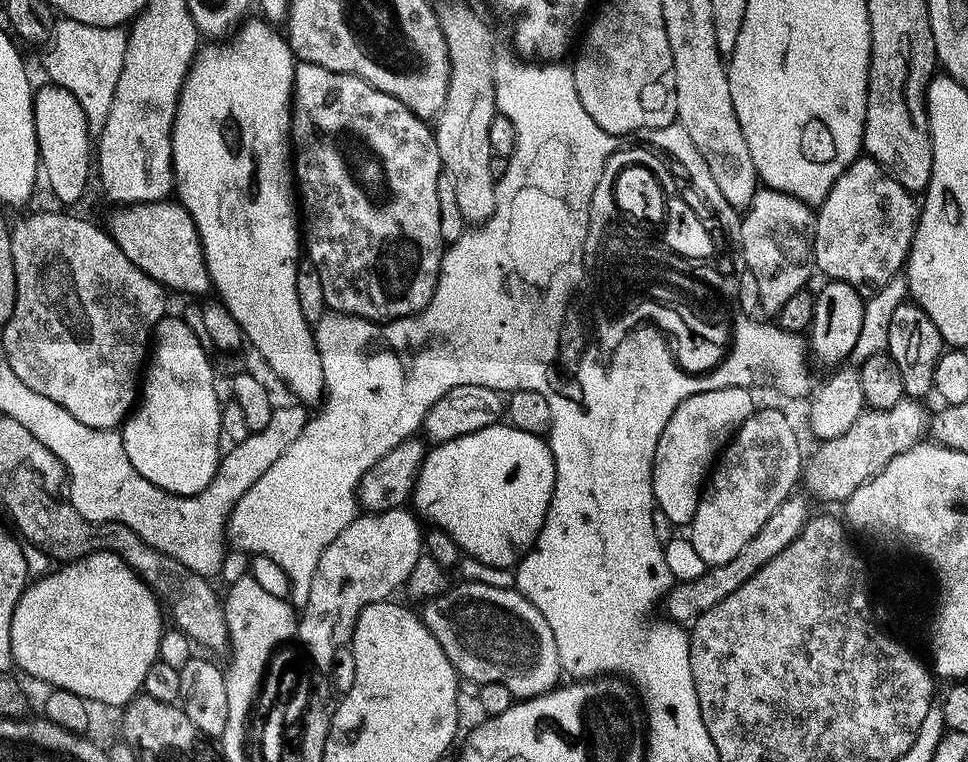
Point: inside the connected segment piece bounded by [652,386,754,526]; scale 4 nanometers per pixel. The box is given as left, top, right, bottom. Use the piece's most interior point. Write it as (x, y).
(698, 432)

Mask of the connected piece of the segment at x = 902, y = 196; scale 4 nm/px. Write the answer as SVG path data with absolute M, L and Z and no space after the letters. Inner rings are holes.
M857 158L853 164L840 175L832 187L832 196L838 198L849 188L852 193L848 200L852 204L860 204L865 200L872 207L872 212L819 212L814 216L814 229L816 240L811 241L810 247L814 253L814 264L817 269L825 272L828 280L845 280L847 284L861 286L860 284L888 284L896 276L896 271L905 267L908 252L912 248L912 236L916 233L918 219L918 204L914 201L913 193L893 180L888 174L878 173L878 165L871 158ZM865 188L864 196L856 192Z

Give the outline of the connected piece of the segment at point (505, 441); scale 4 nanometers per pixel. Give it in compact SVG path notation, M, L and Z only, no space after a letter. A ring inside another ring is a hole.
M501 422L429 447L410 504L421 521L444 530L465 557L512 570L542 530L555 481L547 439Z

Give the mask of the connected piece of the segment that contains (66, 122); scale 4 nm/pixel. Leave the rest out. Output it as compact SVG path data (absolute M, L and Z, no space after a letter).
M53 84L35 91L33 108L43 177L46 176L53 194L62 203L72 204L83 196L92 167L92 152L89 152L92 134L85 112L73 94Z

